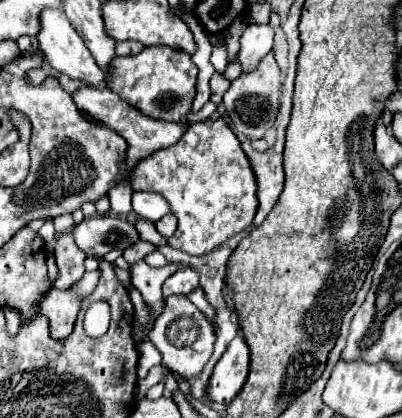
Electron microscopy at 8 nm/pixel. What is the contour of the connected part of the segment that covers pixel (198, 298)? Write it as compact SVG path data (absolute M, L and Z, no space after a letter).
M201 288L194 290L192 293L190 293L190 295L188 295L188 298L198 307L200 311L206 315L216 333L217 326L214 321L215 310L205 299L203 290Z

